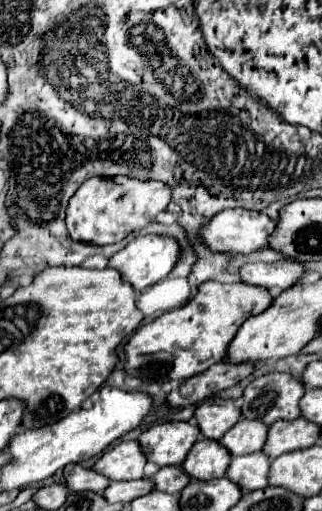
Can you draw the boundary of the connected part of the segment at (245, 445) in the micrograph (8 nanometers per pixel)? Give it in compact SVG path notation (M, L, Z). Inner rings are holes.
M237 421L227 435L219 439L221 445L227 447L231 455L249 455L255 451L261 451L267 439L267 427L261 421Z

